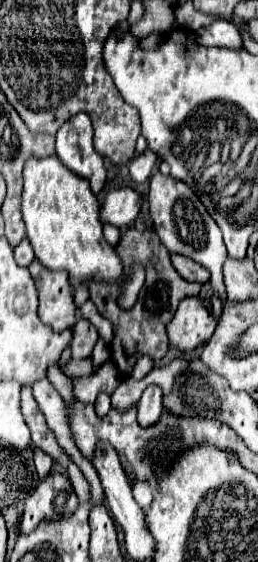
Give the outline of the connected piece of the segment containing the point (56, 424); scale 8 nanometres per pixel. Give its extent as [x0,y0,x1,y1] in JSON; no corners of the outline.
[34,380,104,504]

